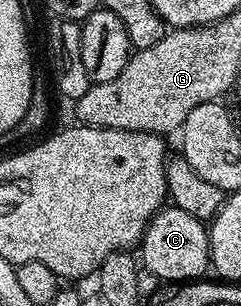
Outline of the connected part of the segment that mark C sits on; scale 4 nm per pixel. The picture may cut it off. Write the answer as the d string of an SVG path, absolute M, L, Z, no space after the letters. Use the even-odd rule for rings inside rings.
M163 207L149 220L145 236L139 242L139 261L144 269L154 272L161 283L188 283L210 272L209 231L206 222L172 207Z

